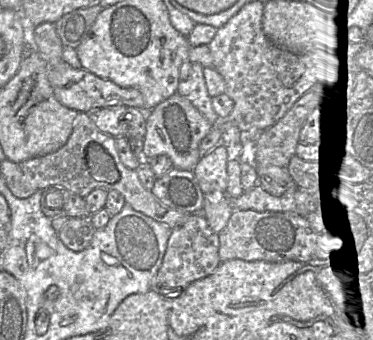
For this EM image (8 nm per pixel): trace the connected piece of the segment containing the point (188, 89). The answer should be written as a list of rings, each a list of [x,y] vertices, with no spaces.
[[[192,63],[188,77],[178,83],[175,94],[187,100],[209,125],[216,123],[217,116],[211,107],[200,64]]]

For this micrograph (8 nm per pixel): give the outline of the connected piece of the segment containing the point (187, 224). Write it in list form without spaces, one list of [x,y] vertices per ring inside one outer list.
[[[202,214],[189,215],[179,227],[173,228],[161,266],[151,281],[150,290],[165,298],[179,297],[186,287],[214,272],[220,264],[218,256],[219,239],[208,226]]]

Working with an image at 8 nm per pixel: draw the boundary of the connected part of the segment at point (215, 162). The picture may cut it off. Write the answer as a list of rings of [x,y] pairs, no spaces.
[[[217,145],[200,157],[193,168],[194,177],[208,202],[218,202],[219,196],[226,196],[227,162],[232,157],[230,149]]]

